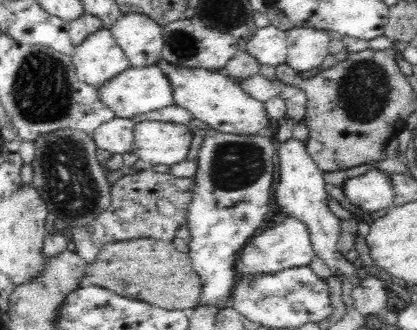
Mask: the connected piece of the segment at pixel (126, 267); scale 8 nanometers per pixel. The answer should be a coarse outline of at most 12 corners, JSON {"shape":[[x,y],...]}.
{"shape":[[171,241],[105,244],[85,284],[165,309],[202,291]]}

